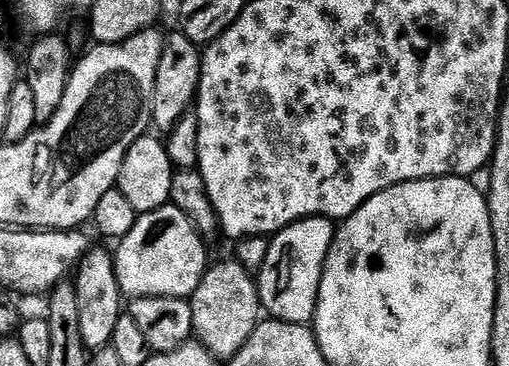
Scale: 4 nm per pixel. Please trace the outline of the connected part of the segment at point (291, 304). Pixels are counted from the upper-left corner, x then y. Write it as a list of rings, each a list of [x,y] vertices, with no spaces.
[[[307,217],[304,221],[294,221],[270,238],[269,255],[265,255],[265,263],[257,270],[257,284],[259,304],[271,312],[268,314],[274,320],[305,326],[314,322],[321,275],[335,230],[332,218]]]

